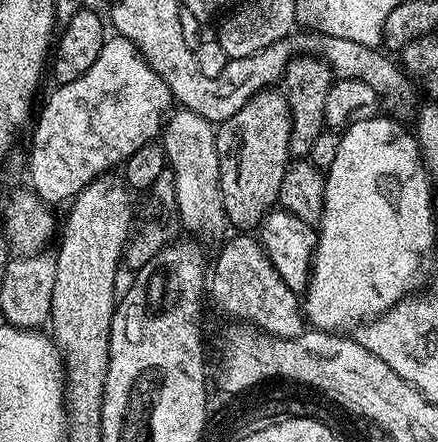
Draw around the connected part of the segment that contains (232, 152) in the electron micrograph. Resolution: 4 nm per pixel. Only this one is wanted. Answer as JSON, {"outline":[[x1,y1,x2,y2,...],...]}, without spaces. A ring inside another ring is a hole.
{"outline":[[280,90,260,91,243,105,243,109,239,109,239,113,235,113,235,117,223,121,216,132,225,216,234,228,256,228,261,218,278,206,279,185,283,185,283,173,291,165,289,102]]}

